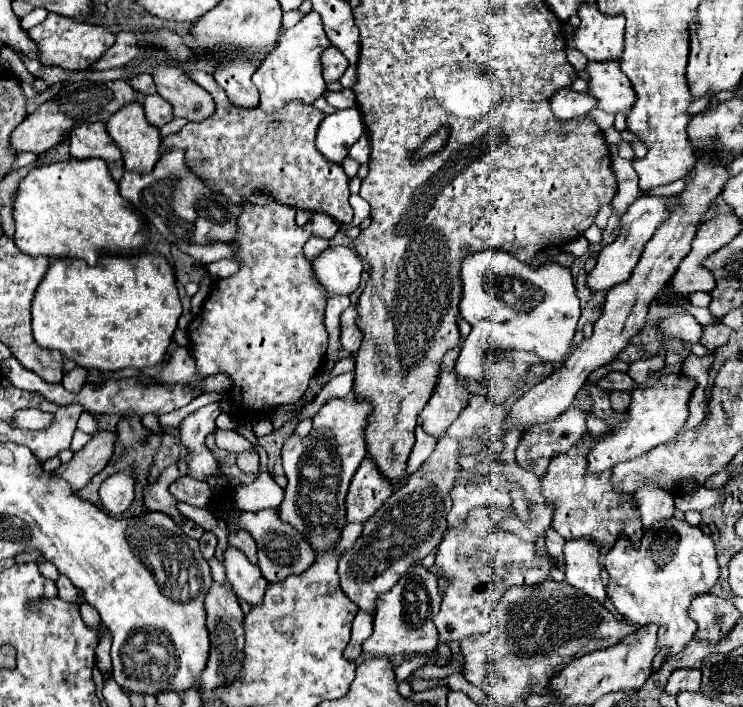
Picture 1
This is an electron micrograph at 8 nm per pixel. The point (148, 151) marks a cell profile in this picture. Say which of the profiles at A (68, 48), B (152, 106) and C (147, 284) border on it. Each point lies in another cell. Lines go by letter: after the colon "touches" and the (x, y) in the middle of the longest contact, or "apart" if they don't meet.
A: apart
B: touches (146, 117)
C: apart

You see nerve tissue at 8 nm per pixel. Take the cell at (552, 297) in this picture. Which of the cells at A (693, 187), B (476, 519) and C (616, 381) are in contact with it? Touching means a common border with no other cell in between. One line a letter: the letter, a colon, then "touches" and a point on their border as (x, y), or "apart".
A: touches (563, 361)
B: apart
C: apart

